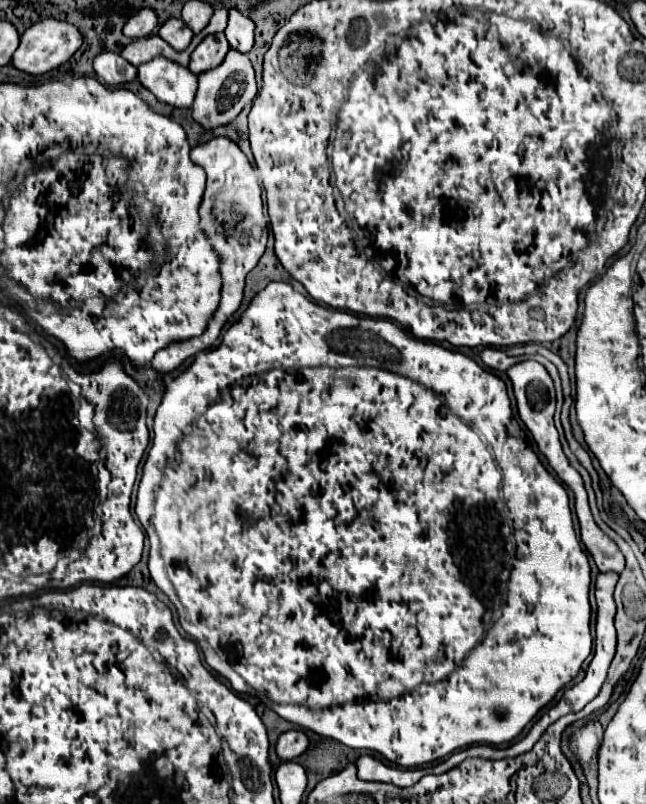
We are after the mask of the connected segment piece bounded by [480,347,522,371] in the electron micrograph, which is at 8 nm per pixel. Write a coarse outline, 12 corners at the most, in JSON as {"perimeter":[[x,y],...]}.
{"perimeter":[[486,347],[480,357],[490,369],[506,371],[522,357],[510,357],[504,349]]}

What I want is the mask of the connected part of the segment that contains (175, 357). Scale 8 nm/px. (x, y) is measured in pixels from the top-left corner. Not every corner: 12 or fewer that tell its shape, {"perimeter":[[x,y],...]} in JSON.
{"perimeter":[[226,137],[194,147],[206,173],[198,213],[220,259],[218,309],[200,337],[170,343],[174,371],[218,343],[268,239],[262,187]]}

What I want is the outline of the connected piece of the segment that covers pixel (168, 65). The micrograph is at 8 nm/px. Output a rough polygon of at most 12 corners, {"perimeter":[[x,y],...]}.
{"perimeter":[[156,57],[138,81],[160,103],[188,109],[196,75]]}

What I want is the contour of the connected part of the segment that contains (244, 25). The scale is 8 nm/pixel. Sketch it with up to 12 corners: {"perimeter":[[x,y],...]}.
{"perimeter":[[234,9],[224,29],[230,49],[248,53],[254,23]]}

